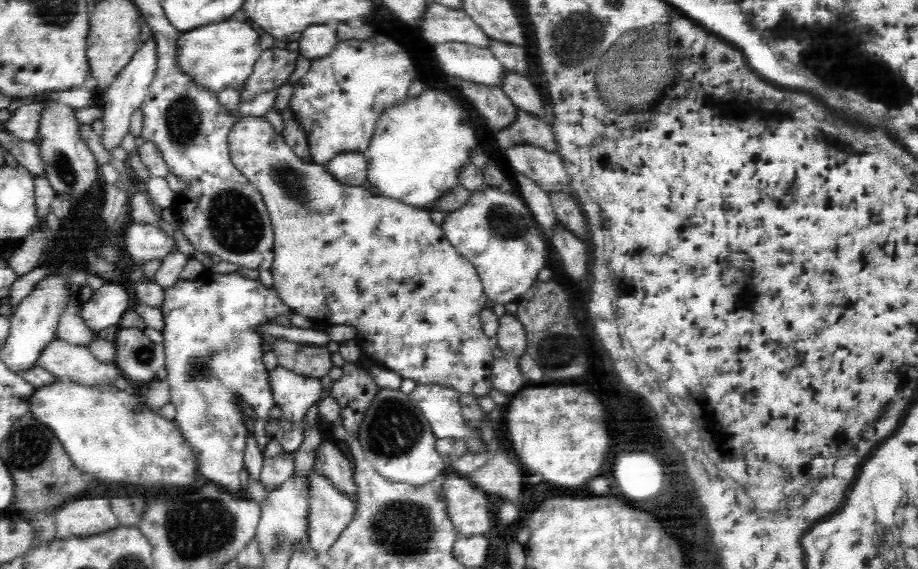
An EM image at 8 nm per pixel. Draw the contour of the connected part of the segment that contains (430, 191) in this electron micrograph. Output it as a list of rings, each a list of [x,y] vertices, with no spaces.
[[[426,88],[422,96],[408,98],[406,102],[400,100],[382,110],[381,116],[373,125],[372,140],[363,154],[367,160],[367,186],[376,186],[382,196],[428,210],[450,188],[460,185],[458,173],[465,164],[471,162],[472,152],[478,150],[478,138],[472,122],[468,122],[468,108],[462,102],[450,98],[454,96],[446,90]]]

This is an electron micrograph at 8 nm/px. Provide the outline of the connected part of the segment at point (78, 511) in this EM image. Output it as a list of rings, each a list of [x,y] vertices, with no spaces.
[[[108,496],[76,498],[54,514],[56,539],[102,535],[119,526]]]

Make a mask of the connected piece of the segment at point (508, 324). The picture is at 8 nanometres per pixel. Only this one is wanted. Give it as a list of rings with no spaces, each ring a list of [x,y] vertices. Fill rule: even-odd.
[[[506,313],[499,318],[493,344],[499,346],[504,354],[516,358],[520,358],[525,353],[526,331],[514,314]]]

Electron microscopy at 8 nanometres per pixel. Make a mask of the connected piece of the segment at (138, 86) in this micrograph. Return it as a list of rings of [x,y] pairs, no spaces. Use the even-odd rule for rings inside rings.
[[[150,38],[141,45],[141,48],[134,54],[132,60],[126,64],[122,72],[118,72],[118,76],[114,78],[114,82],[108,86],[100,96],[100,108],[104,111],[101,120],[104,125],[102,144],[104,148],[110,152],[114,148],[118,148],[122,144],[122,138],[126,136],[129,130],[131,117],[136,110],[141,108],[145,96],[148,92],[150,83],[155,75],[157,56],[156,56],[156,39]]]

